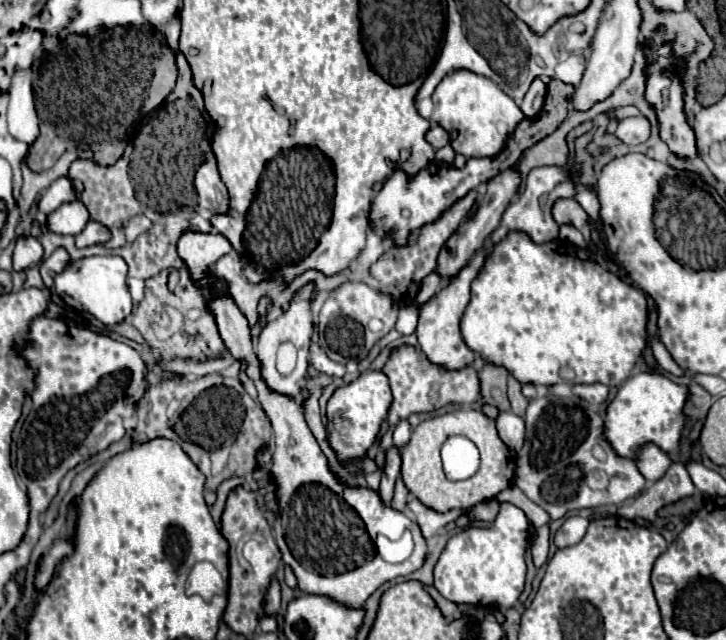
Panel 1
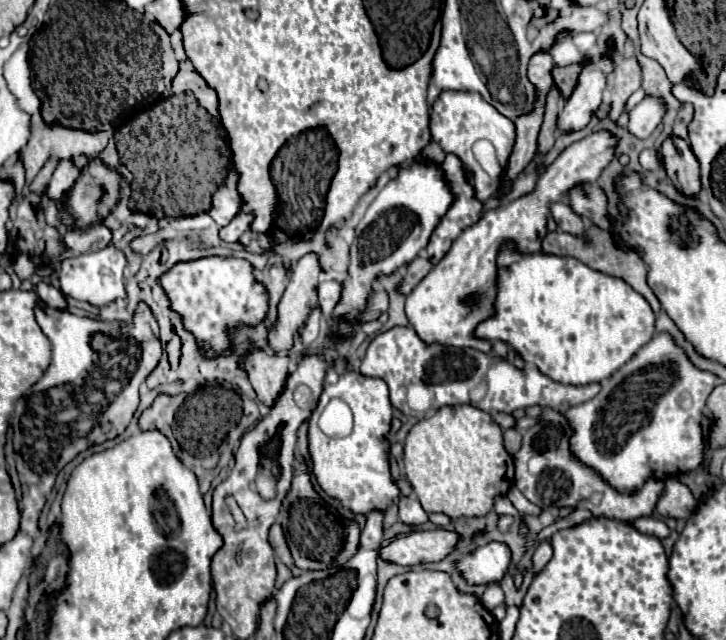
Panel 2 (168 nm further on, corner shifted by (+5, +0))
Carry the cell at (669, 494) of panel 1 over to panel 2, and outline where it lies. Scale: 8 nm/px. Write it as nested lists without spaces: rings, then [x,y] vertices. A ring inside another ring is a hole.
[[[678,477],[666,479],[664,485],[666,485],[666,491],[664,491],[664,495],[660,497],[660,501],[656,505],[656,511],[662,517],[674,517],[674,519],[688,519],[688,517],[692,517],[692,513],[694,513],[698,503],[692,497],[690,489],[686,485],[682,485],[678,481]]]

